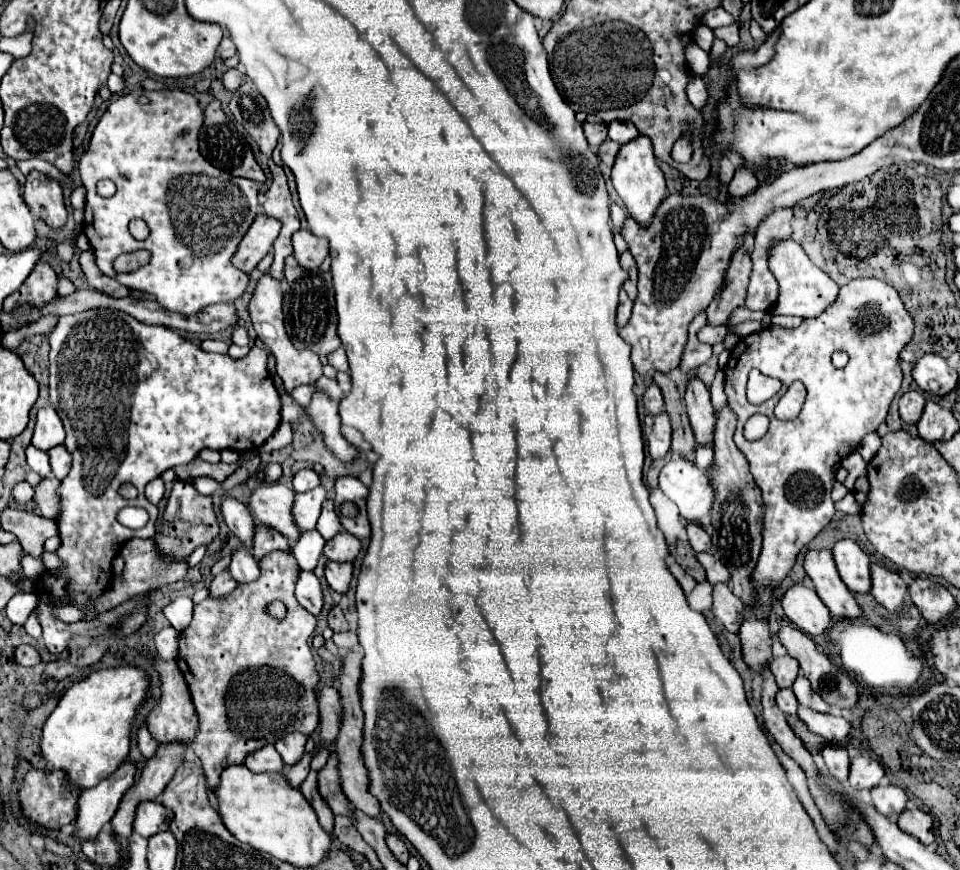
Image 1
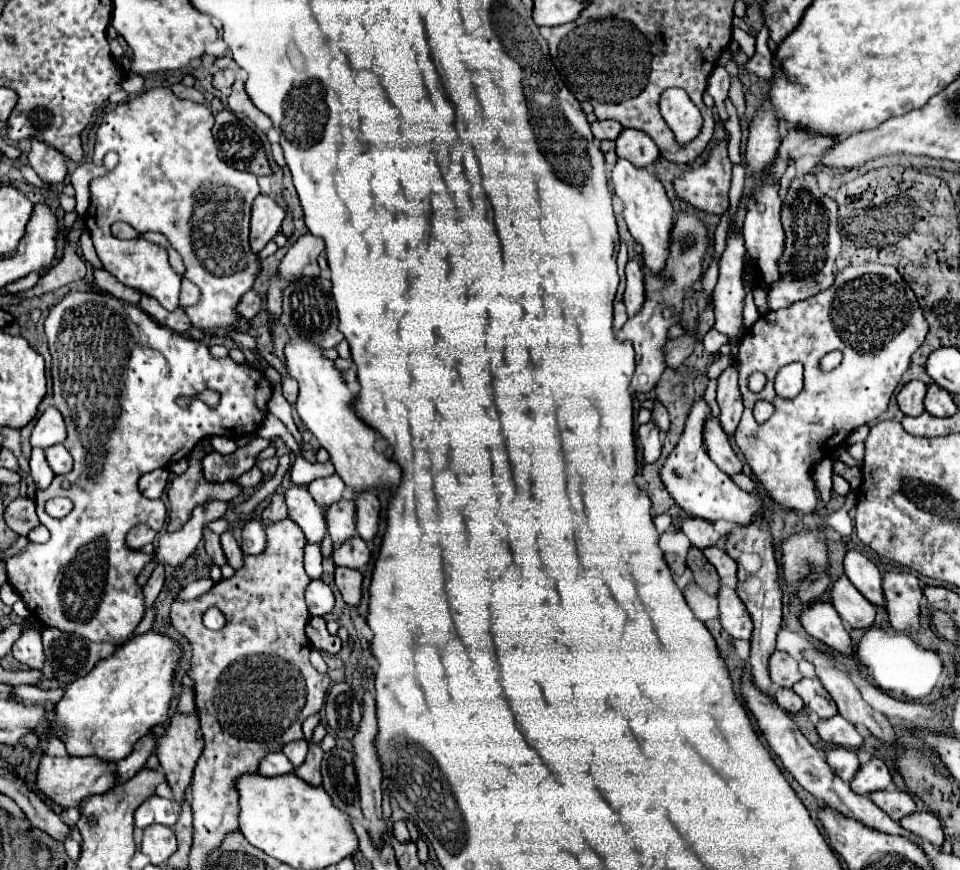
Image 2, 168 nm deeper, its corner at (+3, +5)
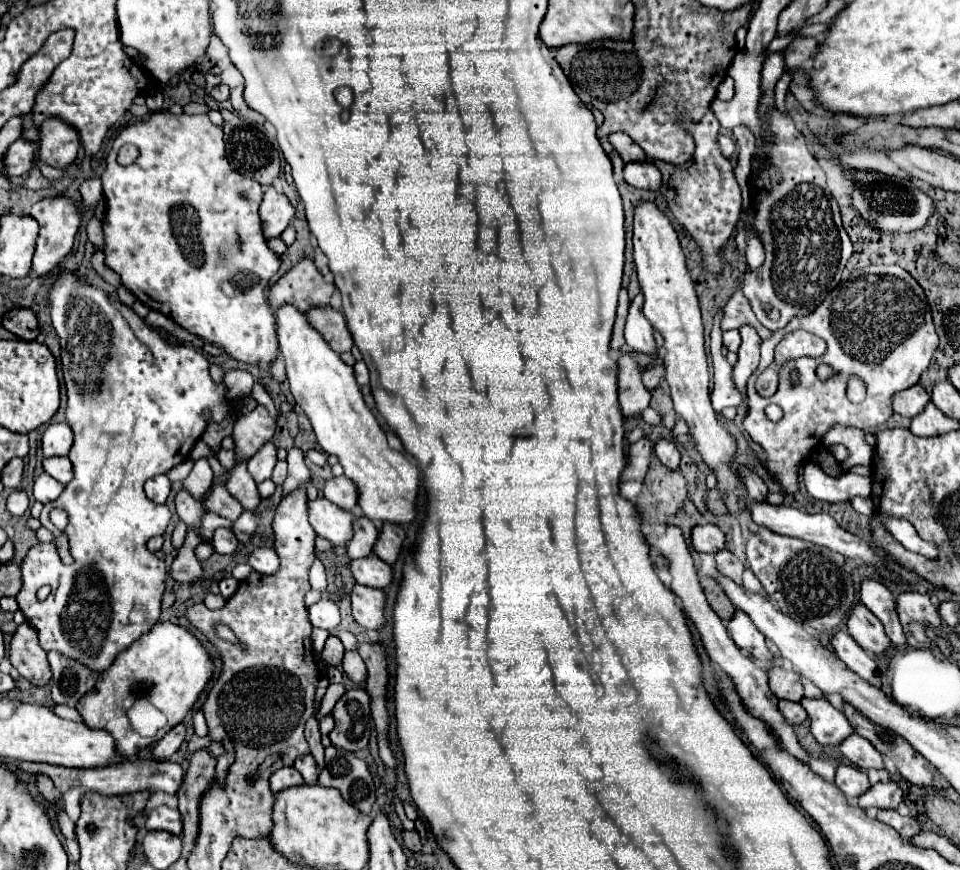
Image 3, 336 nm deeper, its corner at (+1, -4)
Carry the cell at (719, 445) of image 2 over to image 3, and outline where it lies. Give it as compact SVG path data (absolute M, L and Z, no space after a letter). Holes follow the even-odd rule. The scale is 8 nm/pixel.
M742 467L742 479L744 479L744 483L746 483L746 489L748 489L748 493L750 493L750 499L764 503L764 501L766 501L766 495L768 495L766 483L764 483L756 473L748 471L746 467Z

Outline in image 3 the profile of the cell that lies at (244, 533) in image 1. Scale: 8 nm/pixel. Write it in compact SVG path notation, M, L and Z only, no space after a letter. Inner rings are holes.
M258 547L252 551L248 563L262 575L274 575L280 567L280 559L276 555L274 549L268 549L268 547Z

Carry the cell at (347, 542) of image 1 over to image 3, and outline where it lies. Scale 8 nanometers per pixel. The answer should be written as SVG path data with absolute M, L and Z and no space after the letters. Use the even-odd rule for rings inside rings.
M376 555L352 561L350 571L352 571L356 583L366 585L366 587L384 589L392 583L392 567L388 563L384 563L382 559L378 559Z

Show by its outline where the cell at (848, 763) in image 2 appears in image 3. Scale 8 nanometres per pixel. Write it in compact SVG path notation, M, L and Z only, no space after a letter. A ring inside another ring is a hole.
M840 765L836 771L836 787L846 793L850 801L856 801L862 793L870 789L868 775L852 765Z

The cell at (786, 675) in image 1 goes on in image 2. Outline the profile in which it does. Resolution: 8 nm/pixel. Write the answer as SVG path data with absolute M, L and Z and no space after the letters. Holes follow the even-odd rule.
M776 650L770 656L768 670L770 670L772 682L780 688L792 688L802 678L802 674L798 670L798 662L790 654L780 652L780 650Z

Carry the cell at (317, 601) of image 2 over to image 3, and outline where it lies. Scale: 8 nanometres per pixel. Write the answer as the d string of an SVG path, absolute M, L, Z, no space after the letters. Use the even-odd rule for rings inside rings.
M322 597L316 605L310 607L310 621L314 627L320 627L320 629L326 629L326 631L332 631L338 627L340 623L340 611L338 611L338 605L328 599L328 597Z

